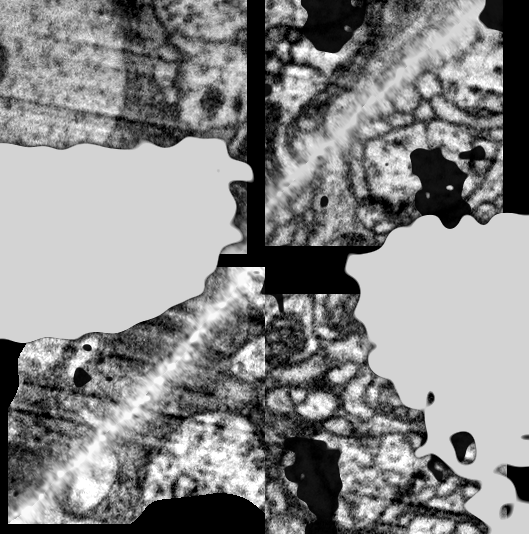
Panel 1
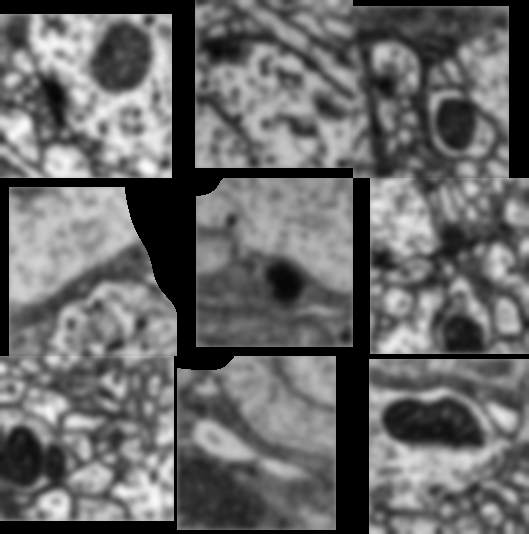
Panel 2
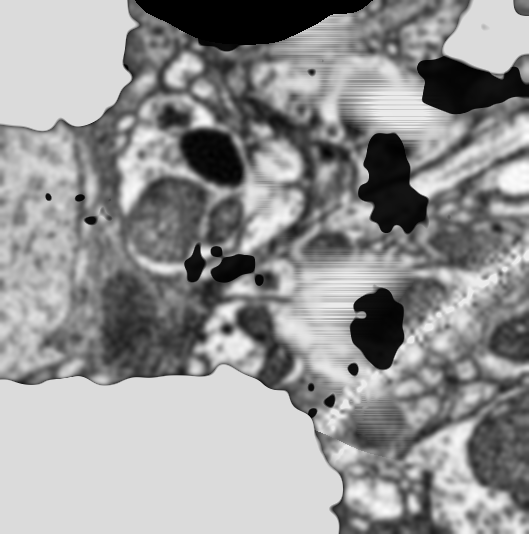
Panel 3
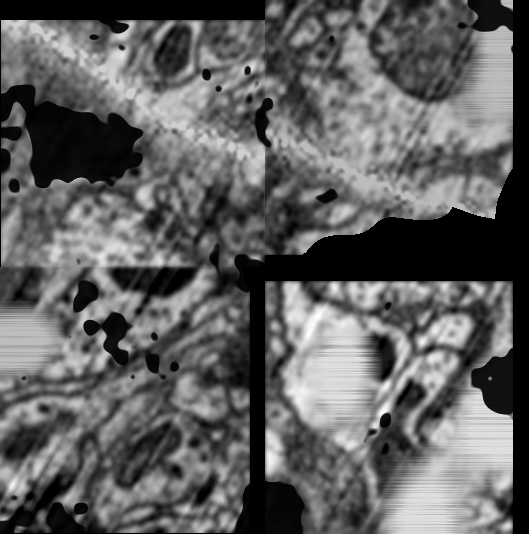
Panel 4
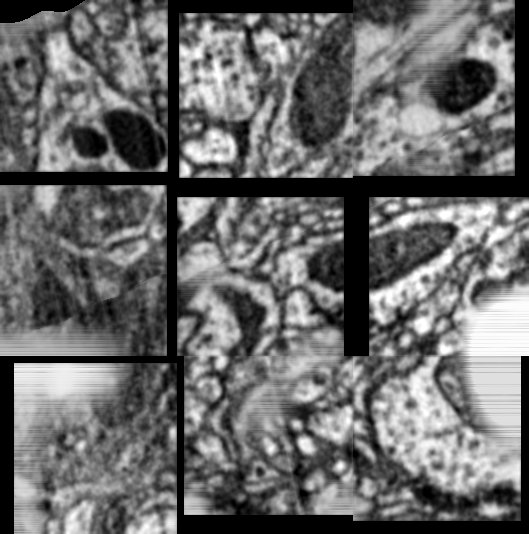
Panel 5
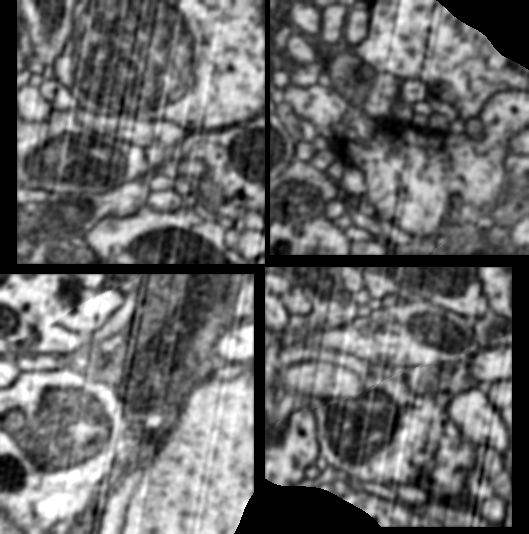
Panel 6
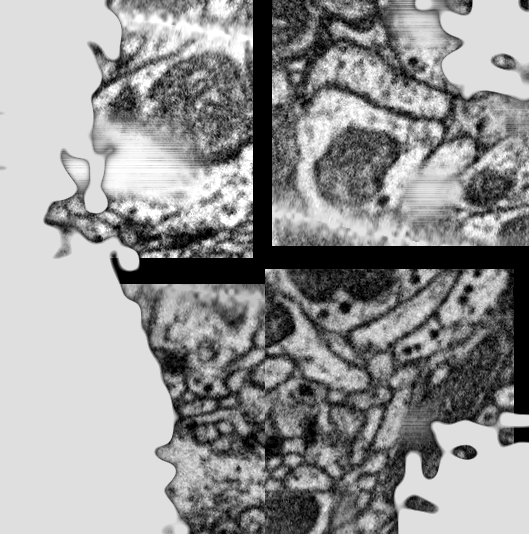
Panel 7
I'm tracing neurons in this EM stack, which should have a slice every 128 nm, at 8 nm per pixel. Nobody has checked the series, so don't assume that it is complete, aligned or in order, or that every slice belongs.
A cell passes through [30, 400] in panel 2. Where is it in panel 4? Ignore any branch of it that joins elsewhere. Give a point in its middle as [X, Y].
[17, 460]

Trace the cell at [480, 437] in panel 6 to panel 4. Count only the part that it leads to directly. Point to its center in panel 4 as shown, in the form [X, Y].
[453, 329]

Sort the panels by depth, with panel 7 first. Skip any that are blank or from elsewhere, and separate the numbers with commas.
7, 6, 3, 5, 4, 1, 2

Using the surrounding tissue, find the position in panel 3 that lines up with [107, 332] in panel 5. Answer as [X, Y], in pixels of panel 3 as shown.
[138, 358]

